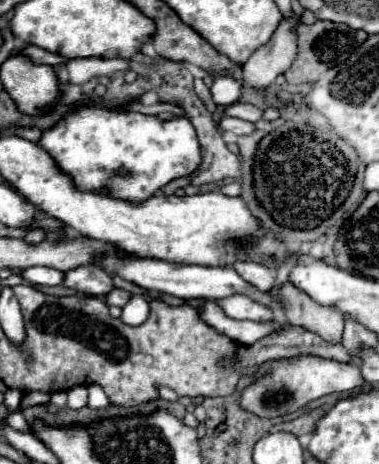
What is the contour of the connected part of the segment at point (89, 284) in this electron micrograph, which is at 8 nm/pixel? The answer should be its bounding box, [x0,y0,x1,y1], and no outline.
[65,266,113,296]

